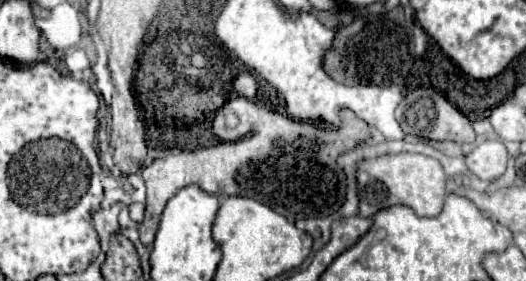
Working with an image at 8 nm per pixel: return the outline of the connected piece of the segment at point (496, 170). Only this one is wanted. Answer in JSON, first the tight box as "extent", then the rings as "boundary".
{"extent":[466,141,508,181],"boundary":[[[484,141],[466,155],[468,169],[484,181],[494,181],[506,171],[508,151],[502,141]]]}

